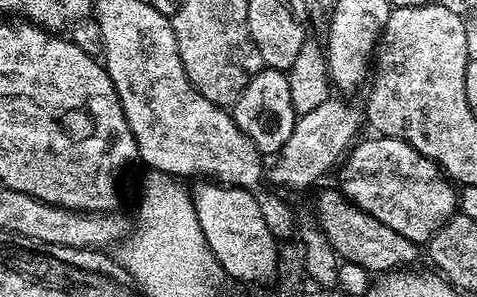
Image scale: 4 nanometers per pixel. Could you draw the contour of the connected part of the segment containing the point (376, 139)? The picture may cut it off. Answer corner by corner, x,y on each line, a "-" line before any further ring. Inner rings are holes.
377,135
361,141
345,154
341,162
341,193
360,207
360,211
368,211
370,217
392,227
392,231
405,241
429,243
458,209
458,193
450,178
436,162
420,156
407,141

